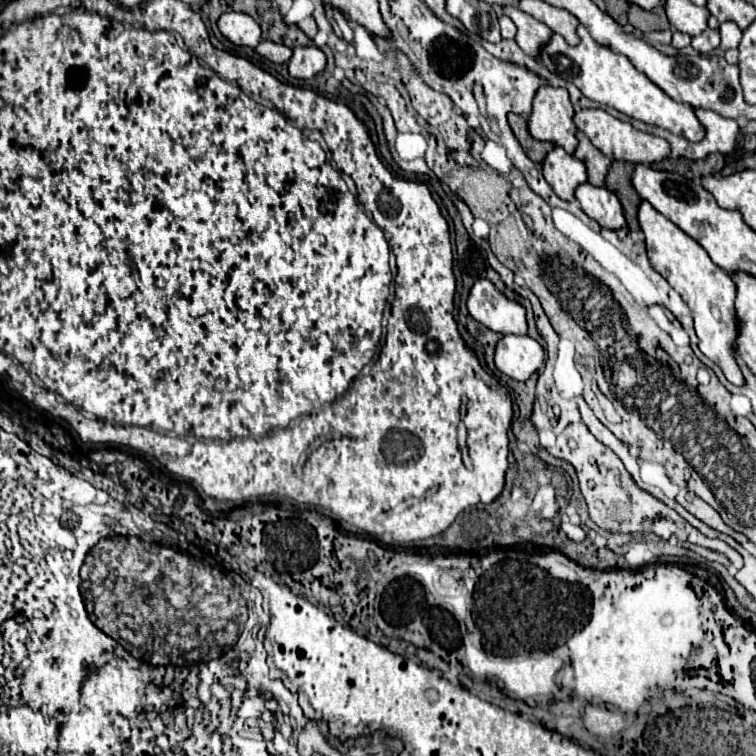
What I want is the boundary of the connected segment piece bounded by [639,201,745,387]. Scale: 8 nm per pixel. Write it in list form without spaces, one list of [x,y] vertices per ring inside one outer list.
[[[643,201],[639,207],[639,225],[645,233],[647,253],[653,267],[669,281],[669,285],[683,297],[683,301],[693,311],[695,331],[699,337],[699,349],[721,367],[727,381],[733,385],[745,385],[745,377],[733,357],[735,341],[739,335],[737,329],[737,313],[735,313],[735,293],[737,285],[729,273],[717,267],[707,251],[689,235],[685,235],[675,223],[663,217],[659,211],[651,207],[651,203]]]

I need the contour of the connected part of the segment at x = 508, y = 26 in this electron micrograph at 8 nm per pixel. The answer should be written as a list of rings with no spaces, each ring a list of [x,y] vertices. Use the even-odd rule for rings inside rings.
[[[507,15],[499,17],[499,23],[501,23],[501,35],[503,35],[503,39],[513,39],[517,35],[517,27],[515,27],[515,23]]]

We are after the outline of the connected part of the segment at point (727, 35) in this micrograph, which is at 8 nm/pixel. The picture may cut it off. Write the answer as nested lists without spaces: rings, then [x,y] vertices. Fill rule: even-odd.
[[[725,21],[721,27],[719,27],[719,31],[721,31],[721,49],[723,51],[727,51],[727,49],[733,49],[733,47],[737,47],[739,45],[739,41],[741,41],[741,29],[737,27],[737,25],[733,25],[733,21]]]

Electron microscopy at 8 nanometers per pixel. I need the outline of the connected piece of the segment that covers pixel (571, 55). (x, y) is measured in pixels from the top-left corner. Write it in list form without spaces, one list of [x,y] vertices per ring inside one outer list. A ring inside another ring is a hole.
[[[579,25],[577,33],[581,37],[581,43],[577,47],[567,45],[561,35],[553,35],[549,45],[541,53],[541,63],[547,69],[551,69],[553,73],[557,73],[563,79],[571,81],[573,85],[577,85],[581,89],[581,93],[585,97],[589,97],[591,101],[609,105],[609,107],[625,113],[627,117],[643,121],[647,125],[663,127],[663,129],[667,129],[675,135],[681,135],[693,143],[697,143],[705,137],[705,127],[699,123],[695,111],[687,103],[673,101],[665,91],[661,91],[641,71],[637,71],[625,55],[613,53],[611,49],[597,45],[583,25]]]

